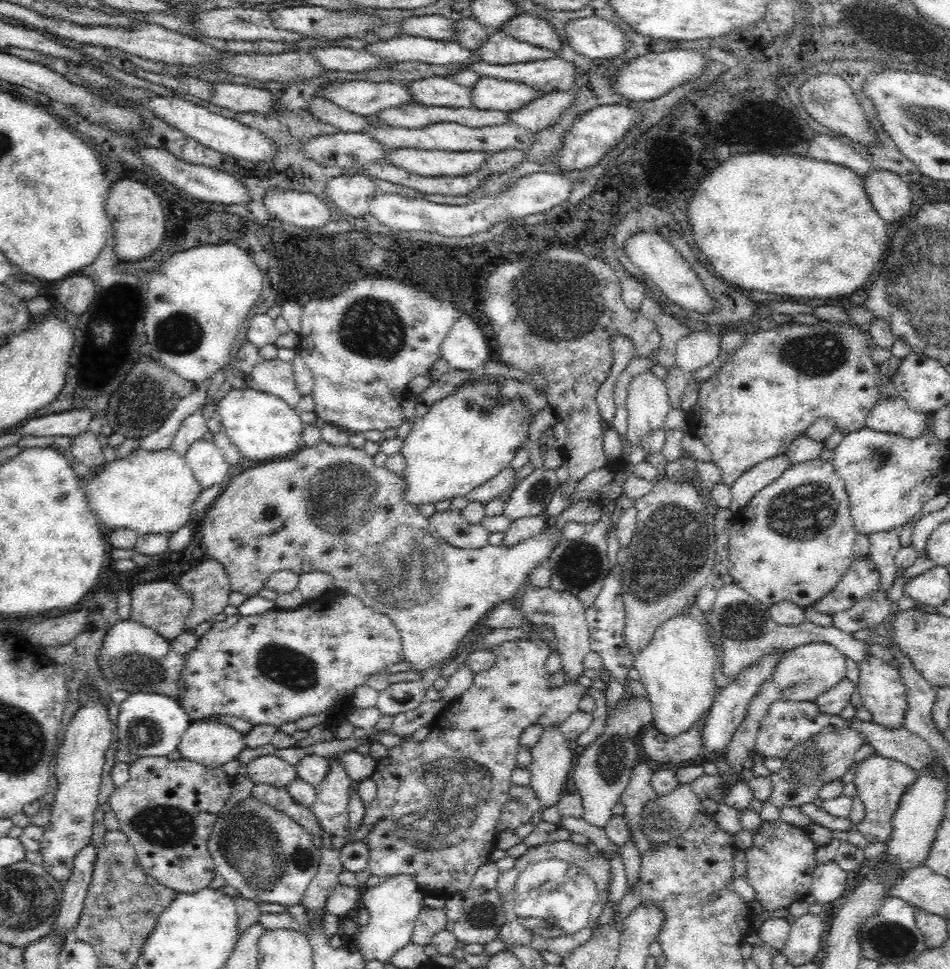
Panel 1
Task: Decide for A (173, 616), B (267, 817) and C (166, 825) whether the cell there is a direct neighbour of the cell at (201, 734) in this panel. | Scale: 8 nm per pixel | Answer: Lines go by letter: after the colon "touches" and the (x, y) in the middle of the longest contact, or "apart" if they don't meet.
A: apart
B: apart
C: touches (200, 763)

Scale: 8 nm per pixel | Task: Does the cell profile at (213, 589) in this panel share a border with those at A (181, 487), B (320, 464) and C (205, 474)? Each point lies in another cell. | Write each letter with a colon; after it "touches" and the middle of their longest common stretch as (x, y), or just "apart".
A: apart
B: touches (223, 568)
C: apart

